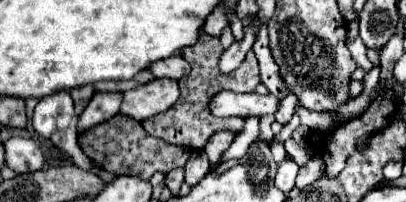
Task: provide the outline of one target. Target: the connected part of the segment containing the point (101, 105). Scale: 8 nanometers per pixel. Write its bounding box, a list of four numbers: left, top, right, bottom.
[79,93,123,131]

